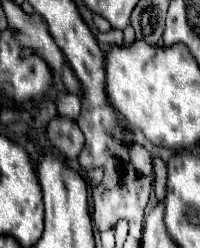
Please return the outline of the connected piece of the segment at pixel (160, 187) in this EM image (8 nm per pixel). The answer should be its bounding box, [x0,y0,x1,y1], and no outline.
[154,157,166,199]

